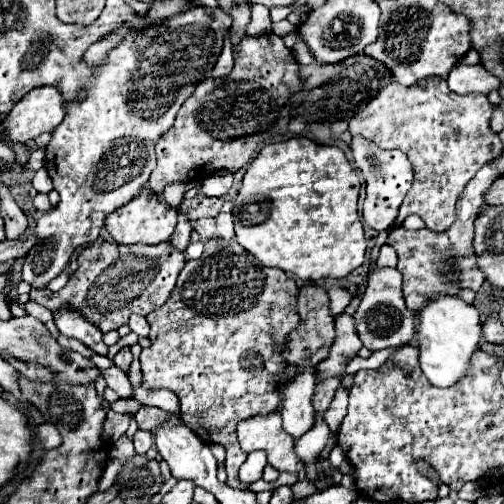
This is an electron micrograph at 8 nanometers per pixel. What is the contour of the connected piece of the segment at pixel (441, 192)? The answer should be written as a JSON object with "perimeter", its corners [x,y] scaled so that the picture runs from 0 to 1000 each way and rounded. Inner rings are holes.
{"perimeter":[[[857,151],[835,157],[812,173],[802,173],[792,165],[768,169],[764,177],[752,181],[752,188],[744,196],[732,200],[732,208],[720,220],[712,220],[708,228],[700,228],[700,236],[688,240],[696,268],[716,268],[716,272],[740,280],[744,288],[752,288],[756,296],[800,300],[812,312],[812,323],[819,327],[819,347],[823,347],[819,371],[812,375],[804,399],[792,415],[780,454],[792,450],[796,438],[812,427],[831,427],[843,438],[843,450],[855,458],[883,458],[899,446],[903,403],[907,403],[911,387],[919,383],[923,367],[942,351],[942,343],[966,319],[974,319],[994,300],[994,276],[970,252],[970,236],[982,220],[986,220],[986,212],[978,204],[970,204],[966,188],[899,185],[887,173],[883,157],[867,157]]]}

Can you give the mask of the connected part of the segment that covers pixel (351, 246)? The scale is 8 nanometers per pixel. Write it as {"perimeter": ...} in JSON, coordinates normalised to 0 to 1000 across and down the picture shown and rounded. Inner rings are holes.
{"perimeter":[[[609,272],[526,288],[494,323],[470,399],[462,399],[470,482],[510,510],[526,530],[550,530],[613,562],[673,554],[708,534],[724,514],[728,474],[708,423],[712,355],[673,292],[633,288]]]}

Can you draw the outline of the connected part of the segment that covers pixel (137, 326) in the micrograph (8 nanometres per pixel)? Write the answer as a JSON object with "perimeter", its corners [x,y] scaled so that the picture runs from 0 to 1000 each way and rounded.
{"perimeter":[[[260,625],[256,649],[260,649],[260,657],[272,661],[276,669],[292,669],[292,665],[296,665],[296,641],[292,641],[292,633],[280,629],[280,625]]]}

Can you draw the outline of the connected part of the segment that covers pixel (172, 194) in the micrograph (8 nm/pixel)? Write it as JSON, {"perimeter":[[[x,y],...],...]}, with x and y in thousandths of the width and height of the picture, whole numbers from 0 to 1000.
{"perimeter":[[[339,363],[335,371],[327,371],[323,391],[335,407],[355,407],[363,399],[363,383],[379,371],[383,371],[383,363]]]}

